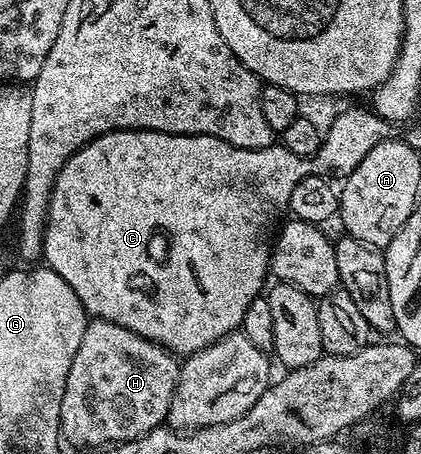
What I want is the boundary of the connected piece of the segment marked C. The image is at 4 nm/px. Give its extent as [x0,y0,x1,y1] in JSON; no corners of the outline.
[43,131,314,357]

